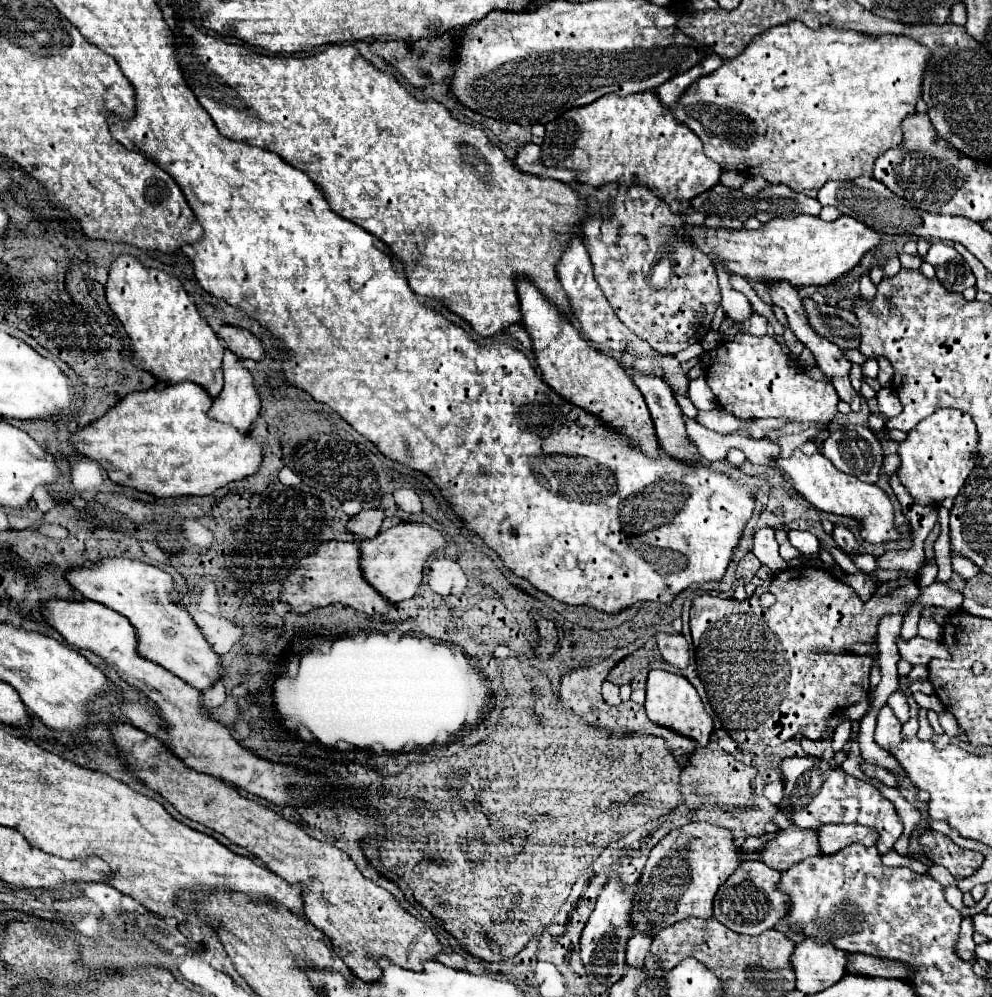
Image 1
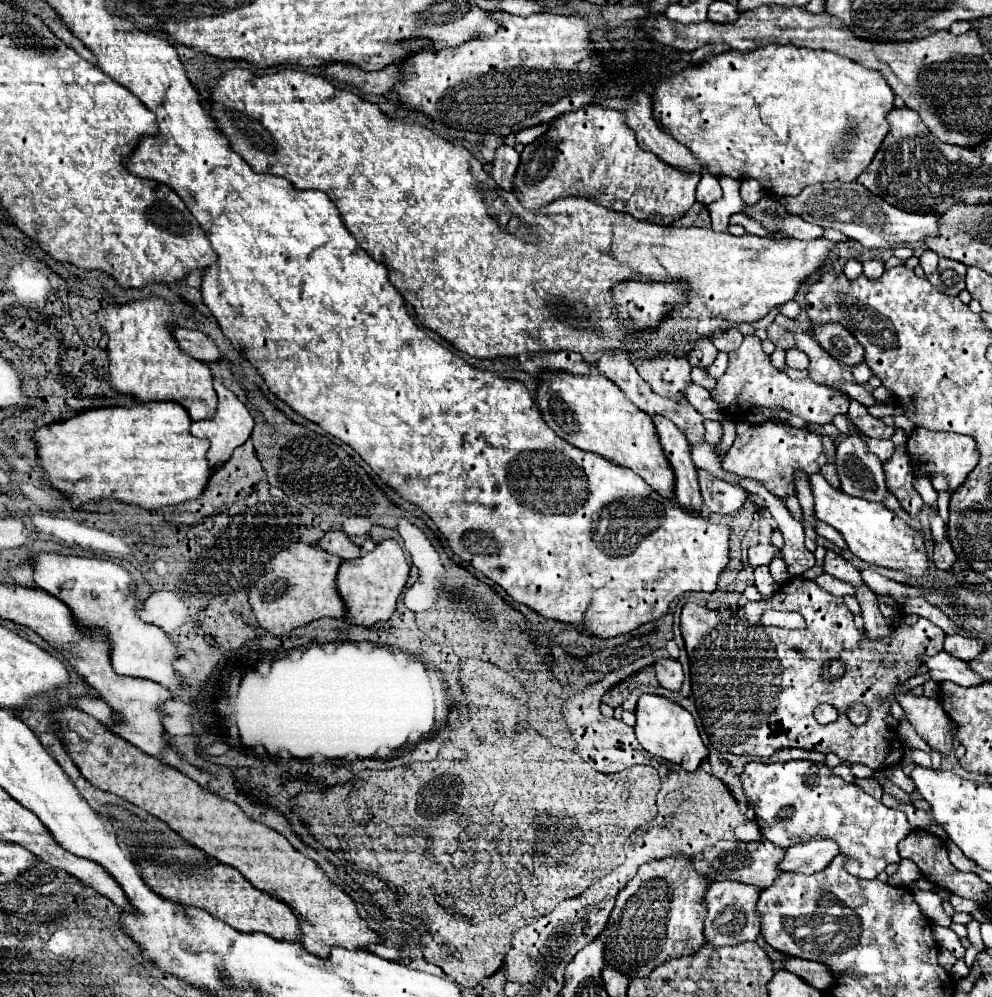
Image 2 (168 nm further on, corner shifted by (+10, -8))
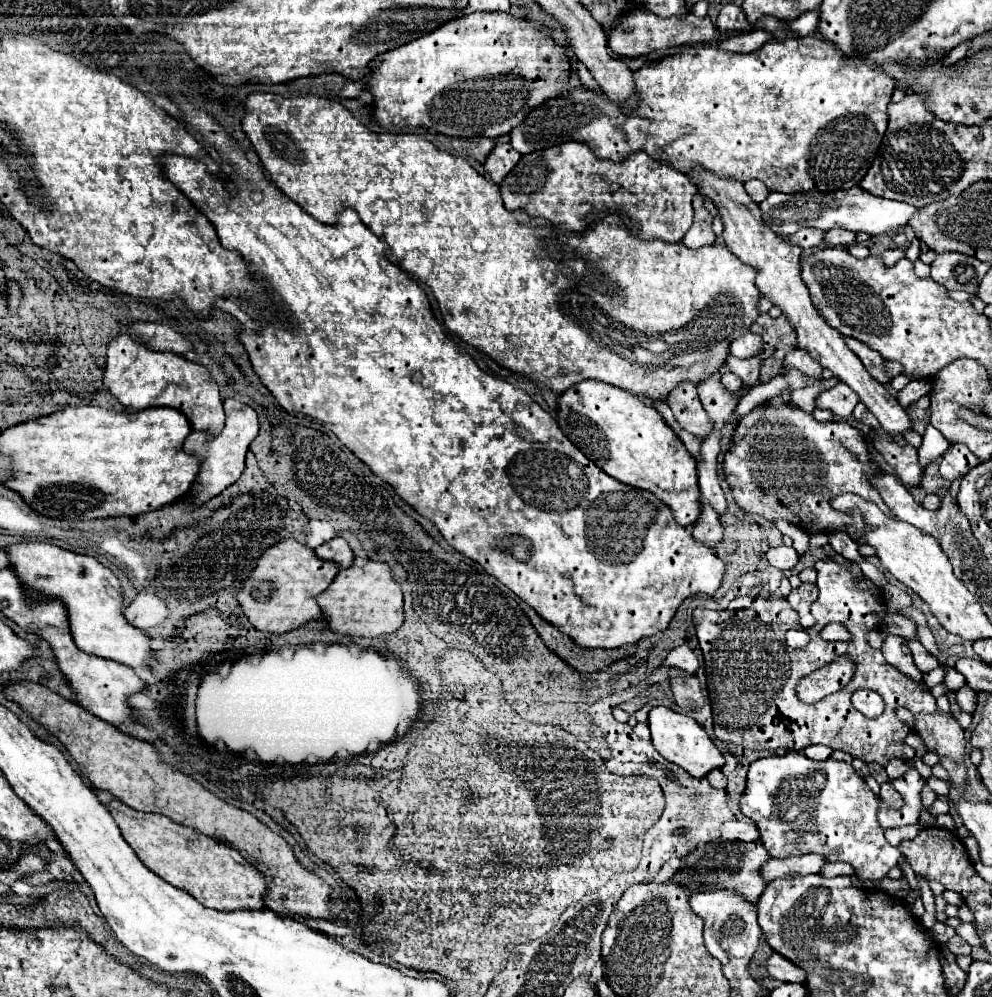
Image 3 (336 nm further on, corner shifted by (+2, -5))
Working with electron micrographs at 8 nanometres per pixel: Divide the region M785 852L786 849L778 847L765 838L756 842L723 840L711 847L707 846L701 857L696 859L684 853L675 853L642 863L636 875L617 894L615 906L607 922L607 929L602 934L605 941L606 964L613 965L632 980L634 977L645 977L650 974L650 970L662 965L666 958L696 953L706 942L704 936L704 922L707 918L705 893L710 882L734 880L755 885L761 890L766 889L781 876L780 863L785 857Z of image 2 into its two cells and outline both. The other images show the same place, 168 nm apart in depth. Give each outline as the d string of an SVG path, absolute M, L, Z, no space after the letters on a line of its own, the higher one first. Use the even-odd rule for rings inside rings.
M763 838L762 841L743 842L739 840L718 841L716 845L707 846L701 857L696 857L694 865L701 875L705 875L708 881L734 880L742 881L749 885L755 885L759 889L766 889L773 885L777 877L781 876L780 863L785 857L786 849L782 849Z
M675 853L638 867L636 875L617 894L607 929L602 934L606 964L632 980L650 974L666 958L696 953L705 944L705 893L710 881L697 871L694 860L684 853Z

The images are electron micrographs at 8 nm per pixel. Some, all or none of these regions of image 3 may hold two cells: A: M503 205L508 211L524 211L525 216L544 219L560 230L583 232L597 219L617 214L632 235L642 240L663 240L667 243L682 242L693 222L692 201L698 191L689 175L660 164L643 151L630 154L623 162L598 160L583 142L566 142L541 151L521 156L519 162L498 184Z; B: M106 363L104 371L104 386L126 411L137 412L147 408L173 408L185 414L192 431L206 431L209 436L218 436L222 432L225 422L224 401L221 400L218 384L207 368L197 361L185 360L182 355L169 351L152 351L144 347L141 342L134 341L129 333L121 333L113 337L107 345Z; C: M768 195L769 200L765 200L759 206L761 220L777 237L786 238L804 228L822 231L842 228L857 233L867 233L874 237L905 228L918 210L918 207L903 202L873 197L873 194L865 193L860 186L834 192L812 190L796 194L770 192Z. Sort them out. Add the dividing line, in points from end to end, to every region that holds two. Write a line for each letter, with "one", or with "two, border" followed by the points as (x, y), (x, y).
A: one
B: one
C: one

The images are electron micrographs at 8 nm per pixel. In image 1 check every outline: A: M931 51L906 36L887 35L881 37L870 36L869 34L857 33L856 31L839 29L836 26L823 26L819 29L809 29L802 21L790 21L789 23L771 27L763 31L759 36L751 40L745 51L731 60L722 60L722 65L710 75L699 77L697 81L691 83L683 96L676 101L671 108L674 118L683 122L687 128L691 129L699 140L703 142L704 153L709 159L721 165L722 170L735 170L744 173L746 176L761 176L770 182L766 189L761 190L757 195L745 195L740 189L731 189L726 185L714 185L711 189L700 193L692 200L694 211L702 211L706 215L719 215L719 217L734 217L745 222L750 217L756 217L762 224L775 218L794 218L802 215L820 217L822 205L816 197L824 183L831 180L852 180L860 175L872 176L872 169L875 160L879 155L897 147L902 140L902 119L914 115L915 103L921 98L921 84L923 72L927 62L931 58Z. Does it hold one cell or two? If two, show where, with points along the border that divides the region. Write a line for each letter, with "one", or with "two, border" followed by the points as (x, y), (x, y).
A: two, border (770, 183), (782, 183), (797, 192), (802, 192), (815, 198)

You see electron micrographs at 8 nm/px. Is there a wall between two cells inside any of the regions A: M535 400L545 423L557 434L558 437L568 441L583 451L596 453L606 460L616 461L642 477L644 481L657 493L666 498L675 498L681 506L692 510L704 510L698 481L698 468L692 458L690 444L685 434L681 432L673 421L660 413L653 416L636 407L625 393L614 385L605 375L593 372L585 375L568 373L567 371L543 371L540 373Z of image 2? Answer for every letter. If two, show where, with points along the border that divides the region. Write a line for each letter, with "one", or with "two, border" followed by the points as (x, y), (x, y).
A: two, border (651, 416), (650, 419), (657, 443), (668, 462), (669, 469), (673, 473), (675, 497)

